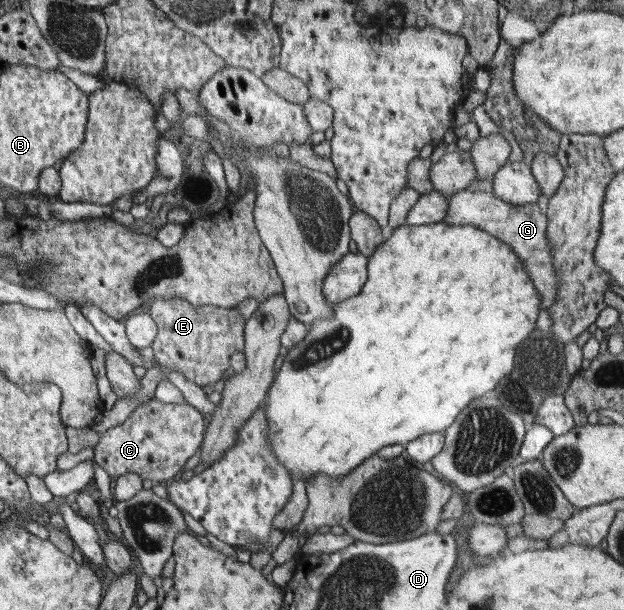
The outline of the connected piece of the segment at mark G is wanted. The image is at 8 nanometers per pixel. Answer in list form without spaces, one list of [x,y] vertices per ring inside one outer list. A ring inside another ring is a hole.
[[[460,190],[450,196],[450,202],[448,202],[442,221],[448,225],[474,225],[474,227],[494,235],[502,243],[508,243],[508,247],[524,263],[528,277],[532,279],[534,287],[543,297],[542,303],[544,305],[554,304],[560,279],[552,265],[554,245],[548,243],[547,215],[537,203],[523,206],[514,205],[496,197],[493,192]]]

